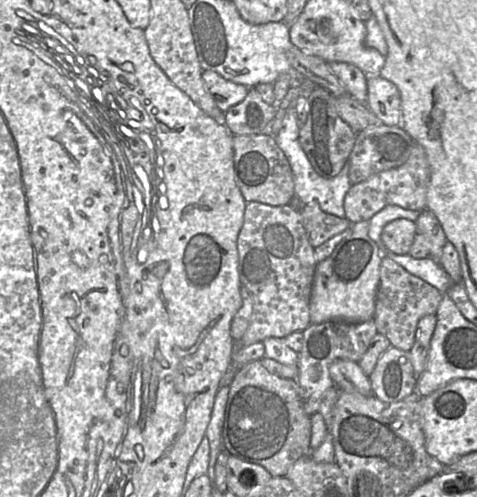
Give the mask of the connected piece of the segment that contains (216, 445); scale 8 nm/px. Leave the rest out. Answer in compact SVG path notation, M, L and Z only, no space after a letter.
M221 386L218 389L211 419L206 430L206 437L210 444L209 467L215 467L216 460L223 451L223 426L229 390L230 386Z

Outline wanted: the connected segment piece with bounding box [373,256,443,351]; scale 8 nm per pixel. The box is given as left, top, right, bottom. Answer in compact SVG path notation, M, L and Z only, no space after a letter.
M383 256L373 317L377 331L388 338L391 346L410 351L419 320L426 315L436 314L442 296L443 293L437 288L409 273L389 257Z

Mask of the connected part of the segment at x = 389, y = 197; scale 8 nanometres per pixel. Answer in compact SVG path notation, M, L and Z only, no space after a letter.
M415 142L408 160L401 166L373 174L366 180L351 185L344 198L345 218L351 223L369 221L387 205L404 209L423 211L426 209L426 195L430 179L430 167L425 149Z

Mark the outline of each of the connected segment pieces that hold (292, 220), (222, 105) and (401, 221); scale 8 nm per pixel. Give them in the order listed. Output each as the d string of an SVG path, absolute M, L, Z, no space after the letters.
M246 202L244 210L243 225L239 231L237 237L237 253L238 253L238 275L242 287L245 287L253 300L253 312L251 315L249 326L239 340L234 340L234 350L237 348L243 348L256 342L262 342L269 337L282 337L285 338L289 334L295 331L304 331L310 323L310 297L312 292L312 285L314 281L314 274L317 267L317 261L315 259L315 248L311 246L308 241L306 231L303 227L303 221L300 211L292 207L290 204L271 206L260 202Z
M204 70L202 79L207 91L223 113L244 100L249 92L245 85L227 80L215 71Z
M399 218L387 223L381 233L384 247L397 255L409 254L417 234L416 224L406 218Z

